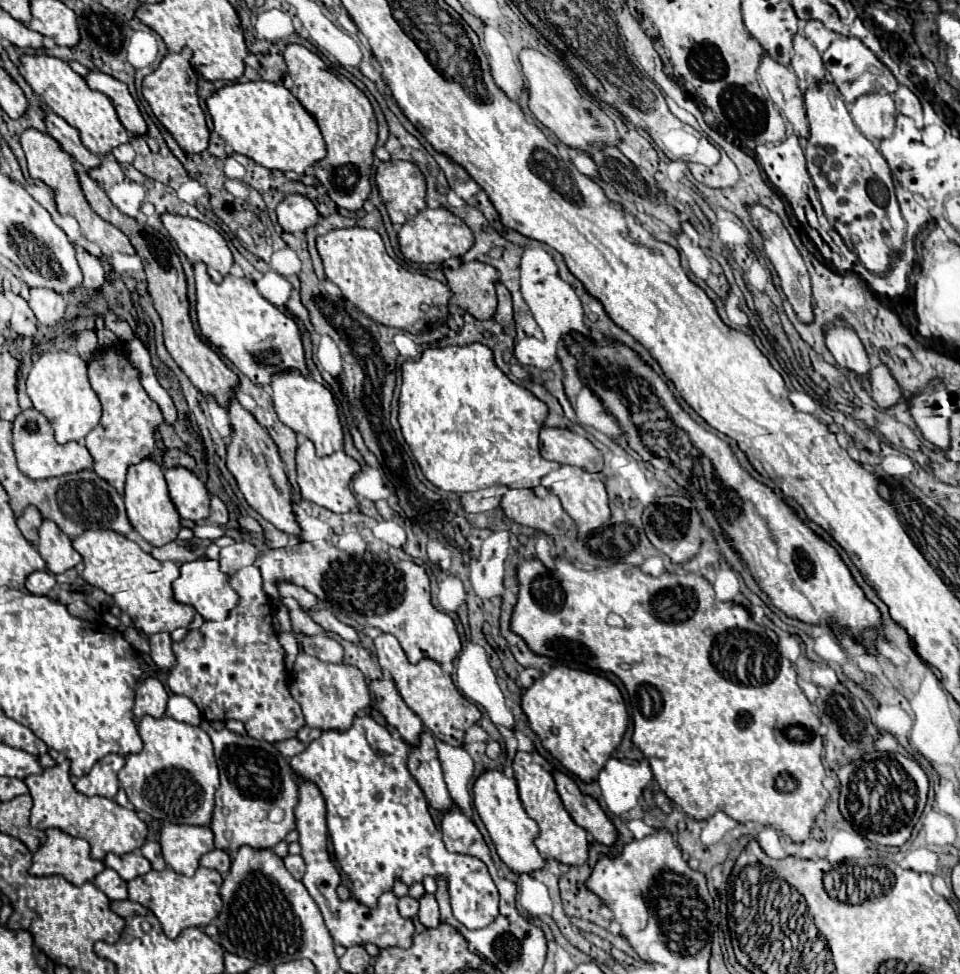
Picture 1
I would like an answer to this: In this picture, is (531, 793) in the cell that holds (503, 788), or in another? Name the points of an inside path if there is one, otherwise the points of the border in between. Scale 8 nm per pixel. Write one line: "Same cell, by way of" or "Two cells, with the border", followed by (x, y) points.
Two cells, with the border (515, 779), (522, 805), (526, 813), (536, 821), (539, 827), (539, 835), (536, 837), (534, 845), (536, 845), (540, 855), (547, 860)

